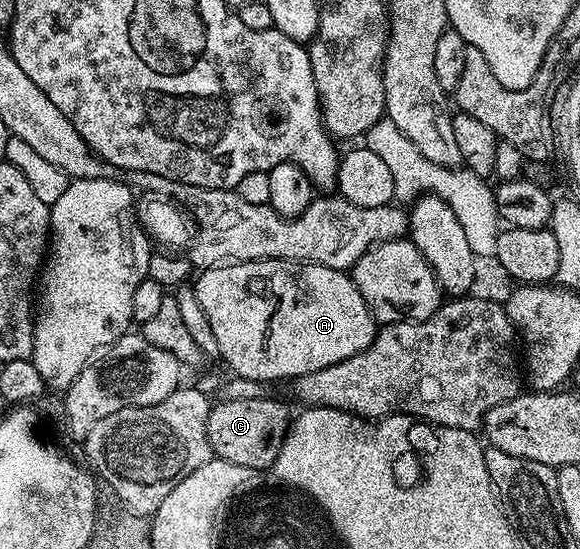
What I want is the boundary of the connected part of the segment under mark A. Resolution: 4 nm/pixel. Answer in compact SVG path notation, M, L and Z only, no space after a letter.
M277 259L250 261L249 263L237 263L229 267L202 270L194 278L193 288L197 295L197 300L201 302L201 311L205 311L205 319L209 319L209 327L213 327L213 335L217 335L217 347L219 348L221 361L224 361L232 369L230 372L234 376L244 377L250 381L260 383L283 381L286 377L294 379L303 375L309 375L315 371L321 371L325 367L333 367L335 363L341 363L345 359L365 351L365 347L369 347L369 343L377 332L377 322L371 315L371 308L365 303L361 291L357 291L355 280L352 279L350 272L334 269L333 267L297 261L278 261Z

